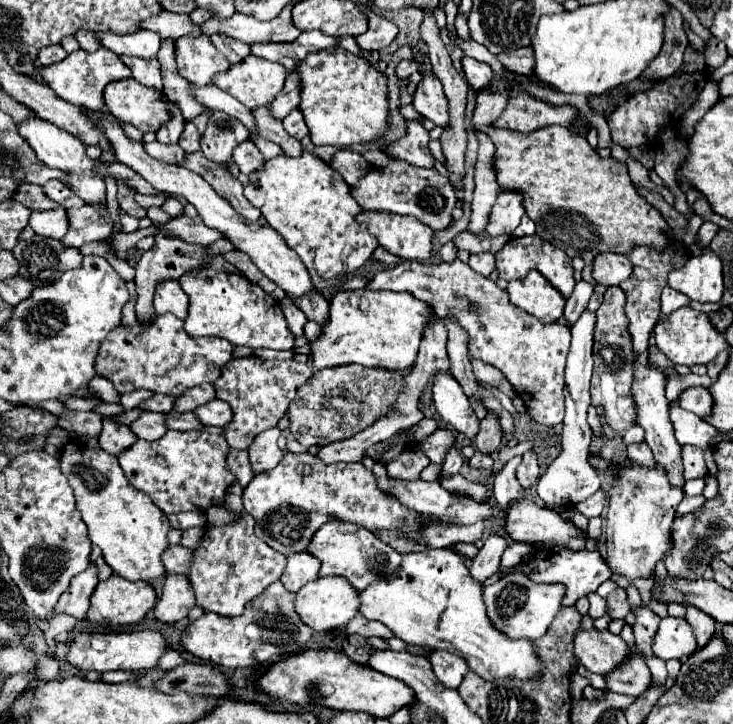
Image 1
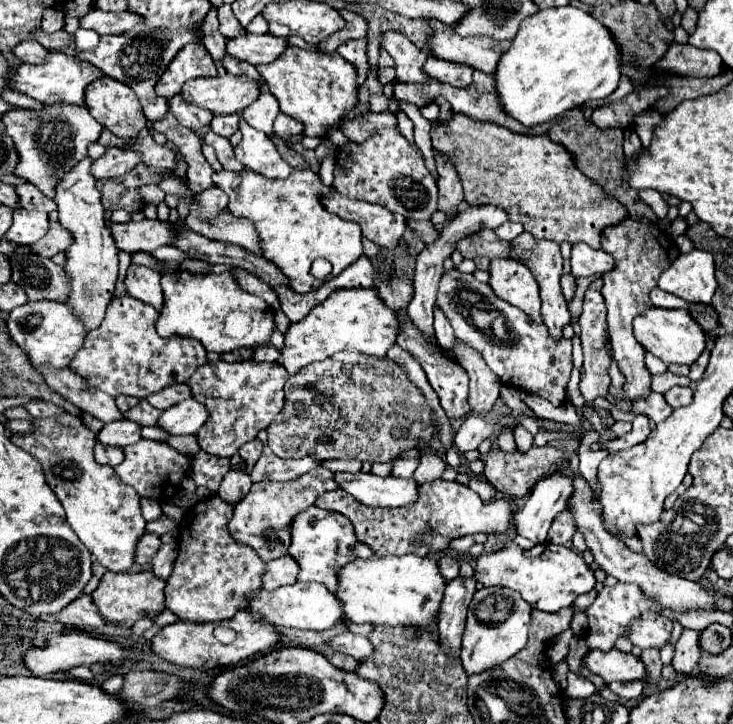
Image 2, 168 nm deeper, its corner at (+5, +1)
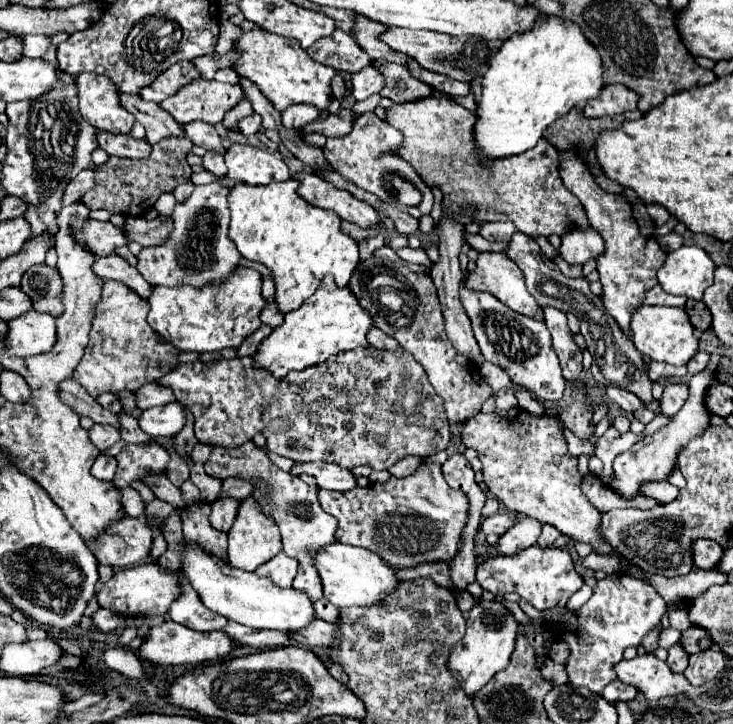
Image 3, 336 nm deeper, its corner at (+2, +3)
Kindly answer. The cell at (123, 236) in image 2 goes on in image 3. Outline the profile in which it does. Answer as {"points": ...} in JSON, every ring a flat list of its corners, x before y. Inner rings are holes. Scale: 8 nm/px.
{"points":[[88,221,86,225,82,225,82,229,78,229,78,233,74,233,74,241,82,241,82,245,86,245,86,249,90,249,94,255,112,255,116,247,128,245,128,239,124,235,124,231,116,225,112,225,110,221,102,223,102,221]]}

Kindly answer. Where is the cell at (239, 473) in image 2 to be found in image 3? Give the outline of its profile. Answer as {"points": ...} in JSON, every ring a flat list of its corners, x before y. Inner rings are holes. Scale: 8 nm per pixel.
{"points":[[220,499,220,501,214,501,212,503,212,513,210,513,210,521,214,525,214,529,218,531,224,531,228,533,232,523,234,523,234,517,238,513,238,501,234,499]]}

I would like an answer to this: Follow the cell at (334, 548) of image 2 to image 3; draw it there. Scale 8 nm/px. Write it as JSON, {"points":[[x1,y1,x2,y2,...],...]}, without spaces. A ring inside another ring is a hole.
{"points":[[248,441,246,445,238,445,234,449,218,449,212,447,210,457,204,463,204,471,206,475,224,481,226,477,234,477,234,479,250,479,254,481,254,499,260,503,260,509,274,519,274,523,278,525,280,533,282,533,282,551,290,557,296,557,300,561,298,567,298,575,294,579,294,589,304,591,310,601,318,601,324,593,322,593,322,583,318,577,318,571,312,565,312,557,314,551,334,543,334,533,338,529,338,521,328,515,320,503,318,503,318,489,312,485,306,485,300,477,292,477,288,471,278,469,266,455,264,449,258,449,252,441]]}

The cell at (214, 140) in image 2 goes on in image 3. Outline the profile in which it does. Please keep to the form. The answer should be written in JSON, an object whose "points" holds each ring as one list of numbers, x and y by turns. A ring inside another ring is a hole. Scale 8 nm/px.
{"points":[[212,151,202,157,202,167,204,167,206,171,210,171,212,175,216,175,216,177,224,177,224,175,226,175,224,157,222,157,222,155,216,155,216,153,212,153]]}

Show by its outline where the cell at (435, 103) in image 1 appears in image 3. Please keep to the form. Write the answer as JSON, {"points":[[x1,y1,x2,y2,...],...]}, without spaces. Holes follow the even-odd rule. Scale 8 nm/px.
{"points":[[356,15,354,17,354,27,352,27,352,35,358,43,358,47,362,51,368,53,368,57,374,61,374,59,384,59,384,61,392,61,392,63,406,63,408,59,402,55,402,53,396,53,392,51,386,43,382,43,378,37,386,31,384,25,378,25,374,21,368,21,366,17,362,15]]}

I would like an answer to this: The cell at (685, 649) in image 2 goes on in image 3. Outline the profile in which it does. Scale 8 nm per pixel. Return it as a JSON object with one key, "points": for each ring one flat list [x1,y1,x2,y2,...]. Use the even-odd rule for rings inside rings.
{"points":[[676,643,674,647,668,649,666,665,670,665,670,669,672,669,674,673,682,673,682,671,686,669,686,665,688,665,688,655,686,655,686,651,682,649,680,643]]}

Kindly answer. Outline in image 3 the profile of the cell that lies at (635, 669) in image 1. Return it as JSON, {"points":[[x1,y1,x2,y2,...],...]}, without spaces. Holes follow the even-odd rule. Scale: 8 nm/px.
{"points":[[612,681,610,685,606,685,606,689,602,691,602,695,606,697,606,701,632,701,636,697,636,689,632,685,626,685,622,681]]}

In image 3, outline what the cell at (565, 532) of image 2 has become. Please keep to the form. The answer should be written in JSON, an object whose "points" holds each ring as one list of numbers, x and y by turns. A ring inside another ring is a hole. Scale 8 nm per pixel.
{"points":[[542,525,542,533,538,537,538,545,540,547,550,547,554,543,554,539,558,539,562,533,558,533,552,525]]}

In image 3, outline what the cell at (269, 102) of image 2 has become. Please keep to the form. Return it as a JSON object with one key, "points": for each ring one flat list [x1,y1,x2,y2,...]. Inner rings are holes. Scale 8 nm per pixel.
{"points":[[254,113,254,115,250,115,250,117,244,117,240,123,238,123,238,129,240,129,240,133,242,135,254,135,254,133,258,133,260,131,260,123,262,123,262,119]]}

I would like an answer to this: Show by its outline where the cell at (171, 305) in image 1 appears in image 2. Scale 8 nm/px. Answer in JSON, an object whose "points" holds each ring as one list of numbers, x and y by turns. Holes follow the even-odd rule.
{"points":[[131,265,125,279,127,293,147,305,153,305,159,311,159,307,163,307,163,289,159,279,161,275,153,269]]}

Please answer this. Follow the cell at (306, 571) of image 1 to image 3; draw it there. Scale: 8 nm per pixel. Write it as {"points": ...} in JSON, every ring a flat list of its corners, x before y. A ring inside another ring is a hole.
{"points":[[280,551,276,557,260,565,256,569,256,575,272,579,278,587,292,587,296,571,298,571,298,561,294,557,288,557,284,551]]}

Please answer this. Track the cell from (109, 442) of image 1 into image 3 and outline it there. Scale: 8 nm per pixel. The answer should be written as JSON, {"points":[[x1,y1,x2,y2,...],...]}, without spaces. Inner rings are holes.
{"points":[[100,455,92,465,92,475,96,479,102,479,102,481,112,481,114,479,114,471,116,471,116,459,114,457]]}

